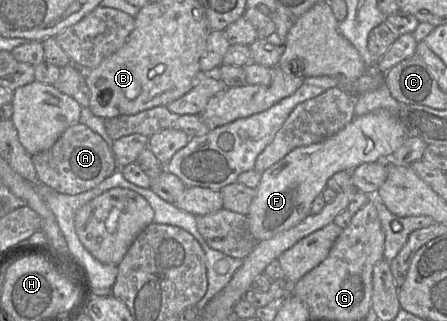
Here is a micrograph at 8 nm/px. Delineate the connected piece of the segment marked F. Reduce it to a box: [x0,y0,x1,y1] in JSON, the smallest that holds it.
[246,109,407,242]

